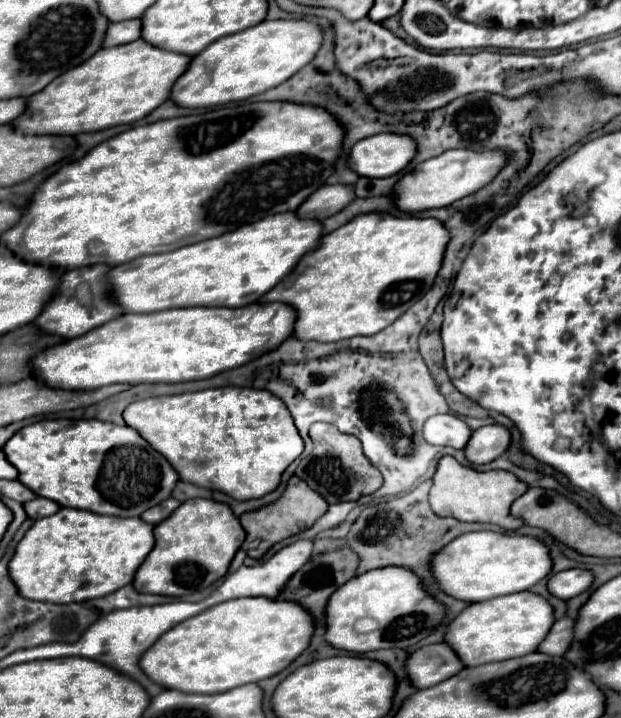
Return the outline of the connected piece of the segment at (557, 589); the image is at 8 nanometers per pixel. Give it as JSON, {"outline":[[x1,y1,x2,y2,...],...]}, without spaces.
{"outline":[[568,569,568,571,560,571,556,575,552,575,548,579,548,591,550,595,558,597,558,599,572,599,580,593,584,593,592,583,592,573,584,571,584,569]]}

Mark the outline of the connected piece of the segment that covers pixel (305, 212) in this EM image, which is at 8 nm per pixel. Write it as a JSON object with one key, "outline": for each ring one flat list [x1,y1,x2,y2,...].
{"outline":[[324,185,318,189,318,193,312,193,296,211,298,217,316,217,322,221,344,209,354,197,356,195,352,185]]}

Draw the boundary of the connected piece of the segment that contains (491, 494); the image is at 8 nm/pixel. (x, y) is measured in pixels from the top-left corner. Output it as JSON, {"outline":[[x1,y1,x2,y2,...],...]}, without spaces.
{"outline":[[442,457,438,461,436,473,432,477,430,489,430,507,438,517,454,517,458,521,478,521,478,523,492,523,506,531,516,531,522,527,522,521,510,517,510,505,514,499,526,493,526,485,518,481,516,475,508,471,474,471,470,467,460,465,454,457]]}

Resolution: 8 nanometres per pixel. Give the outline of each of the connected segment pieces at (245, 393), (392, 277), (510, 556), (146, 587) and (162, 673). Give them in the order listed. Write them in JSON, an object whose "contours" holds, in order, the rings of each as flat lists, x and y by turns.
{"contours":[[[218,387,134,401,124,409,124,421,168,459,182,481,224,491,240,501,274,491,284,469,304,451,286,405,270,391,252,387]],[[382,213,358,215,336,231,322,235,322,245,298,261,298,269,280,281,258,303,284,303,298,311,292,337,300,341,334,343,356,335,374,335,394,323,404,311,408,311,422,295,426,295,434,283,434,275,440,269,448,233,436,219,416,217,392,217]],[[494,531,464,533,430,559,430,571,438,583,438,589,466,603,478,603,492,597,526,591,544,579,550,573,550,567,550,551,542,541]],[[188,499,166,521,154,527,156,545,140,565,134,577,134,587,140,593,186,597,194,591,208,589,214,581,226,575,230,561,244,543,240,519,226,503,214,499]],[[266,597,232,599,166,631,142,655,140,669,164,689,222,693,230,687,258,683,280,673,308,647,312,635,312,617,296,603]]]}

